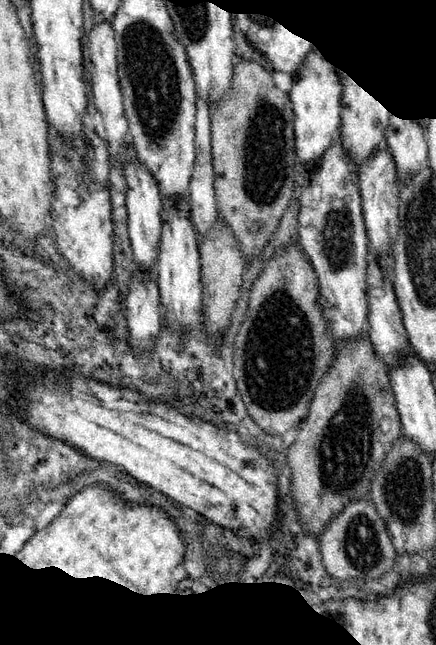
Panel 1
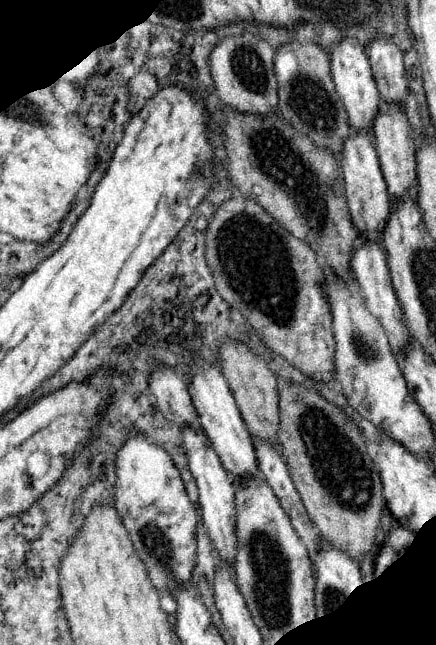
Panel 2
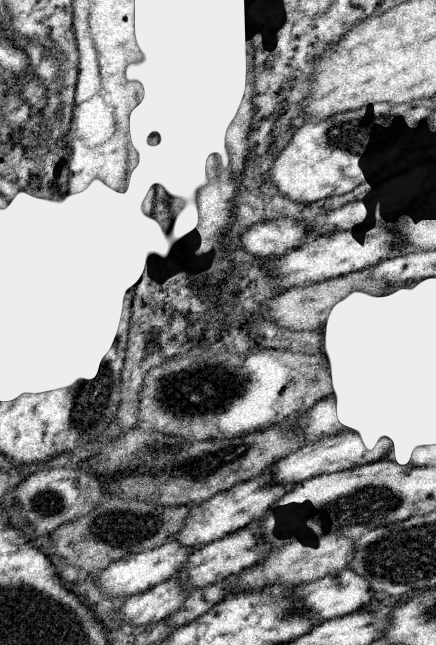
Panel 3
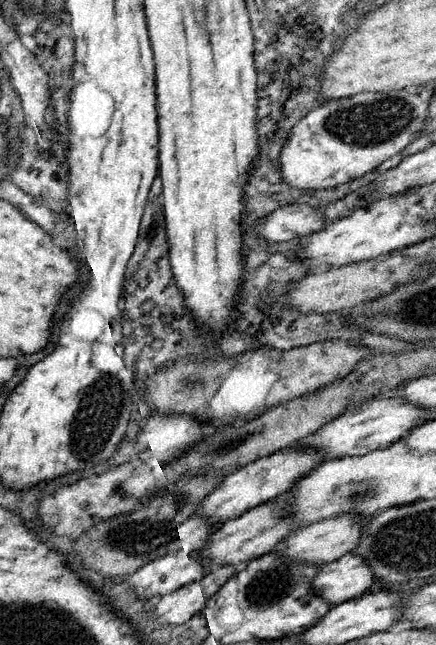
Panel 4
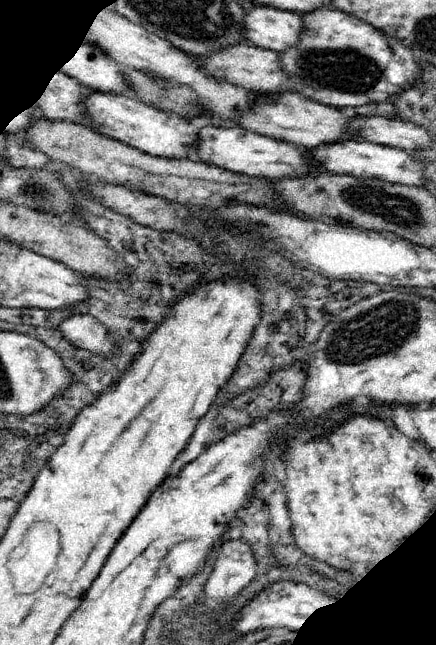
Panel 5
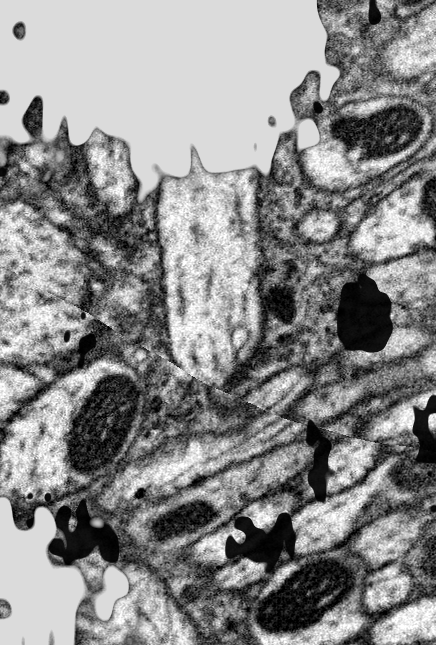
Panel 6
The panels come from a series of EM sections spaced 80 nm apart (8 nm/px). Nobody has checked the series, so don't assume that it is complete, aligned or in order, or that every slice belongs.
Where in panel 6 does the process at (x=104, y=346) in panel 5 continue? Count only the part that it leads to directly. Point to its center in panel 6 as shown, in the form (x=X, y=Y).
(x=322, y=226)

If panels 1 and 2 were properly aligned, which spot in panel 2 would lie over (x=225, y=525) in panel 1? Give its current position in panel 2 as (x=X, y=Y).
(x=131, y=139)

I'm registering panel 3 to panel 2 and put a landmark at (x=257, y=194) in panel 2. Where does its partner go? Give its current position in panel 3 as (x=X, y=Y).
(x=143, y=434)

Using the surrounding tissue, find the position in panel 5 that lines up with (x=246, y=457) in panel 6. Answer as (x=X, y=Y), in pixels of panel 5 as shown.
(x=287, y=212)

